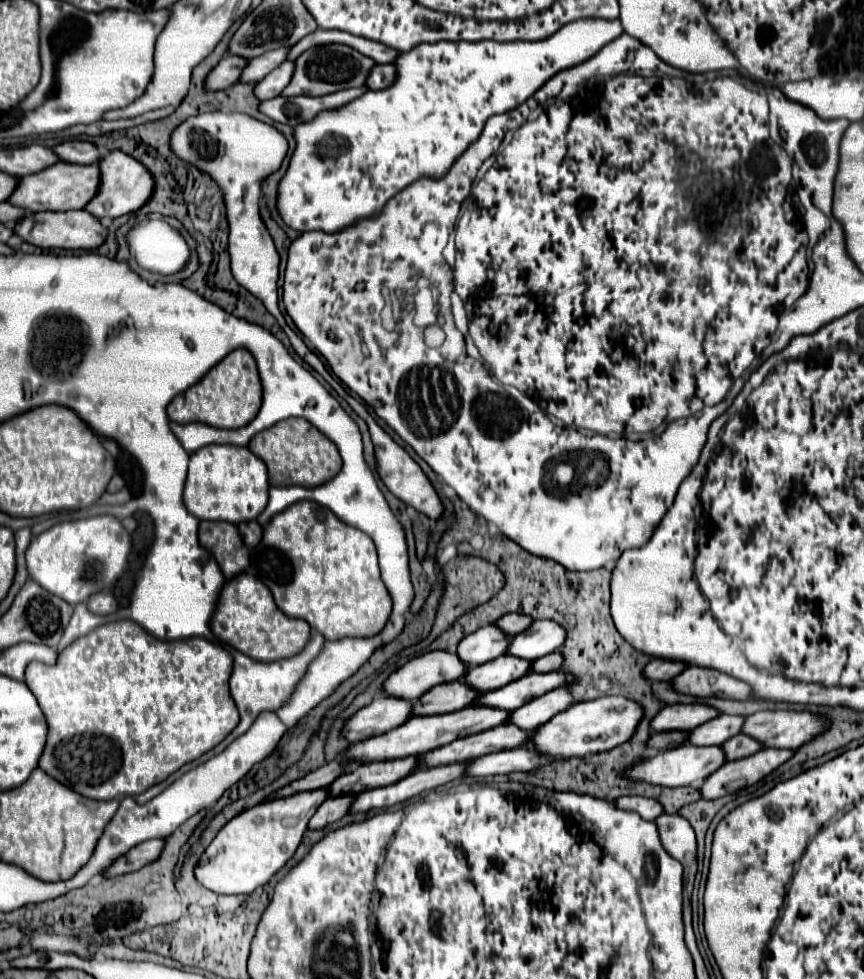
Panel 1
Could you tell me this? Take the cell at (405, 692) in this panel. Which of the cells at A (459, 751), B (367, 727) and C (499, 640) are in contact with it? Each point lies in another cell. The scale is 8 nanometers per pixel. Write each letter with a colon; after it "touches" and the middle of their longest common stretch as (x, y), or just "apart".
A: apart
B: touches (397, 697)
C: touches (461, 659)

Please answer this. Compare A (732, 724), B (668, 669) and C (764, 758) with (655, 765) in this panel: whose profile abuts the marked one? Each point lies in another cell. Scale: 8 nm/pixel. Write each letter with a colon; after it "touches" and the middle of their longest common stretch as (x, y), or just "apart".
A: touches (703, 745)
B: apart
C: touches (712, 773)

